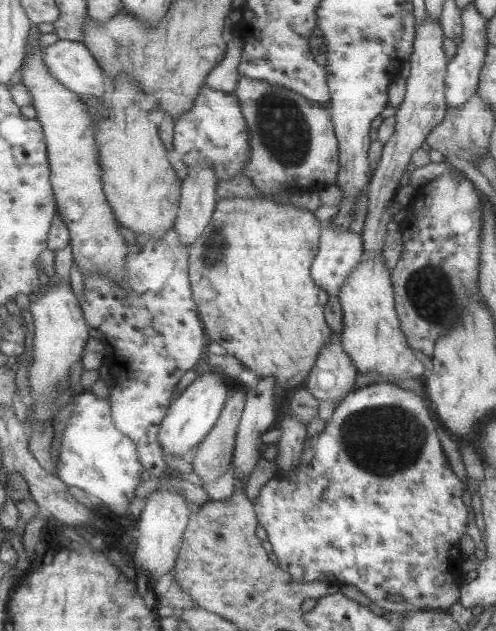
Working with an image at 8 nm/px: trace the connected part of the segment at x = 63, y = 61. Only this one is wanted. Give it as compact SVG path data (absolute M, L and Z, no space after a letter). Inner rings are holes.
M59 39L48 46L46 60L59 81L81 95L103 98L112 90L110 75L84 41Z

